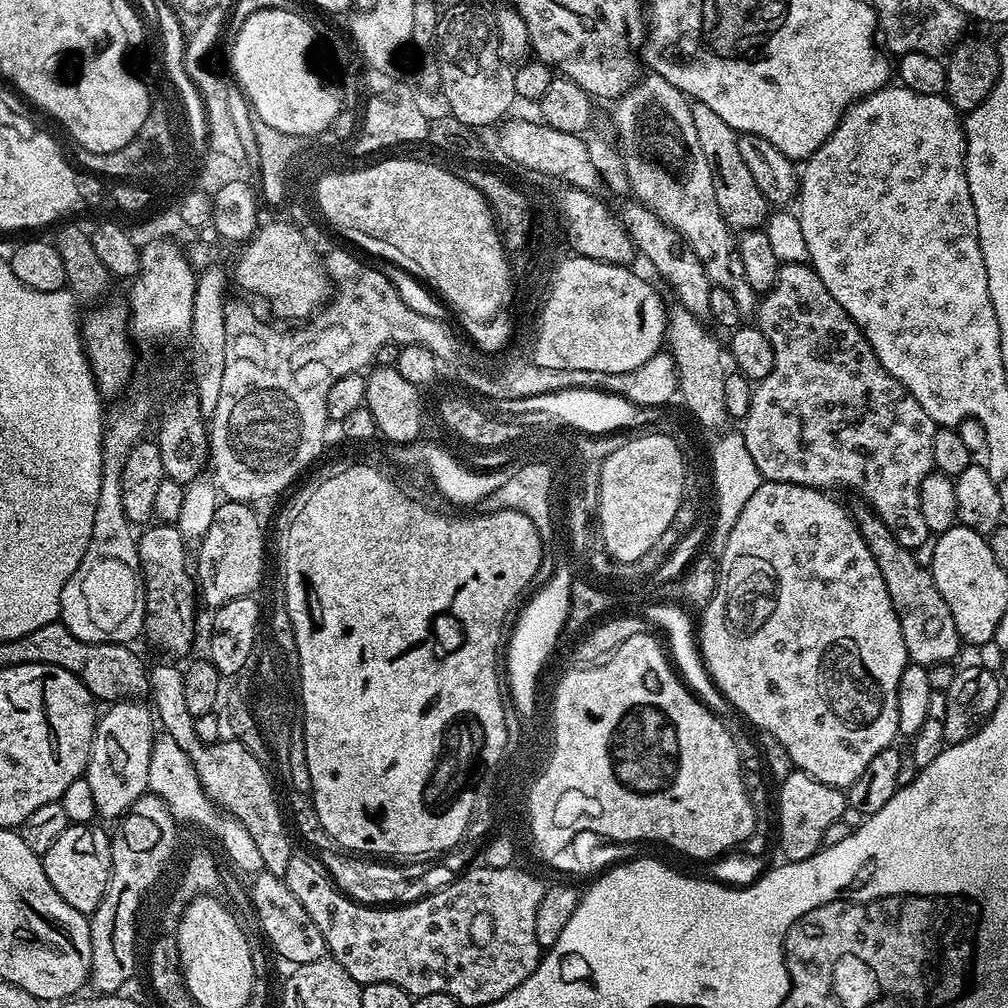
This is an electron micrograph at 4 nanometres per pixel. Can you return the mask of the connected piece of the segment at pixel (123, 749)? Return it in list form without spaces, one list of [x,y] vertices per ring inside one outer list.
[[[116,702],[111,705],[108,713],[101,715],[96,722],[96,733],[88,751],[88,766],[86,779],[93,794],[96,816],[105,816],[109,822],[115,822],[134,806],[139,796],[149,791],[148,771],[150,770],[151,754],[153,752],[154,716],[149,705],[144,702]]]

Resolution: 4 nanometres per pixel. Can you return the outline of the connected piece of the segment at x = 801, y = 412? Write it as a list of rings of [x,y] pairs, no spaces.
[[[781,263],[779,265],[775,284],[759,297],[754,324],[755,327],[762,330],[762,334],[766,334],[770,346],[774,346],[774,370],[770,370],[770,374],[766,374],[766,378],[759,380],[753,387],[750,410],[744,415],[742,421],[746,450],[750,450],[750,458],[754,458],[754,466],[758,466],[761,477],[765,481],[801,484],[807,488],[821,490],[832,490],[835,484],[840,488],[849,488],[850,491],[860,495],[857,497],[872,508],[878,514],[878,518],[882,518],[882,522],[886,522],[890,534],[894,534],[894,538],[902,547],[919,550],[924,543],[927,545],[930,533],[926,521],[922,518],[922,506],[918,506],[918,490],[922,486],[922,478],[926,478],[926,474],[933,471],[932,443],[937,425],[933,424],[932,419],[926,414],[926,410],[922,410],[922,406],[918,406],[918,402],[909,394],[906,386],[902,386],[902,382],[898,382],[898,378],[894,378],[883,368],[859,326],[848,317],[846,310],[842,310],[842,306],[838,306],[834,294],[830,294],[830,290],[826,290],[822,278],[818,278],[816,271],[807,263]]]

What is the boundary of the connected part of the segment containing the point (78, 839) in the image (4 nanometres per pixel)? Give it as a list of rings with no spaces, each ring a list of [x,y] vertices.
[[[92,822],[69,823],[66,831],[58,834],[58,842],[54,842],[54,846],[50,846],[42,858],[50,886],[62,894],[69,906],[85,914],[95,912],[102,902],[112,873],[112,842],[109,833],[104,833],[94,825]]]

